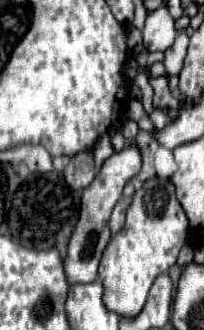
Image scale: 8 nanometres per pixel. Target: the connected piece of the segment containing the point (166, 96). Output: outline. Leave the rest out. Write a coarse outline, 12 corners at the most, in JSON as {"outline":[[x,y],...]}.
{"outline":[[167,77],[149,79],[153,107],[177,109],[179,101],[167,87]]}

